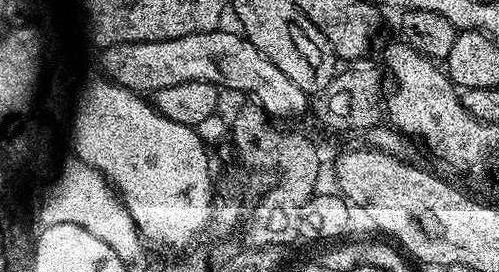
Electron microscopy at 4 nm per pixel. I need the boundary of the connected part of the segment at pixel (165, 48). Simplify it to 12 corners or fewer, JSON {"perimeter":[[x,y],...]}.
{"perimeter":[[235,30],[103,48],[137,93],[206,81],[276,121],[310,96]]}

